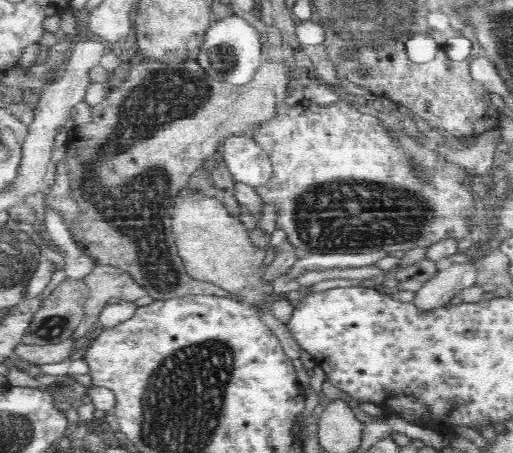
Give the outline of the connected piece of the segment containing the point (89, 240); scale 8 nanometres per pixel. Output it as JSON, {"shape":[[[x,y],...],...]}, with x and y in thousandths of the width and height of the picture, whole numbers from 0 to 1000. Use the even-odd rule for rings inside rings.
{"shape":[[[277,130],[277,135],[263,146],[253,146],[250,150],[250,166],[248,172],[230,190],[220,194],[216,201],[212,201],[207,212],[205,221],[201,225],[193,225],[189,232],[179,236],[179,254],[181,260],[177,260],[177,269],[166,269],[166,274],[148,276],[146,283],[138,289],[138,300],[135,302],[131,318],[129,318],[129,344],[123,349],[127,355],[127,366],[131,380],[136,384],[136,424],[138,430],[142,430],[142,442],[150,444],[152,455],[152,468],[146,477],[146,492],[142,494],[142,512],[138,512],[138,523],[142,523],[142,532],[146,532],[146,539],[150,539],[150,545],[158,550],[158,556],[162,561],[185,570],[191,574],[193,581],[212,585],[212,587],[224,587],[228,592],[234,592],[236,596],[251,603],[263,616],[263,623],[271,625],[271,629],[279,631],[283,640],[287,640],[287,662],[329,662],[331,658],[353,658],[368,651],[384,651],[384,649],[404,649],[411,653],[437,653],[439,658],[446,660],[458,660],[466,664],[464,658],[460,658],[460,649],[450,649],[448,645],[442,645],[442,640],[431,640],[427,631],[405,627],[404,623],[386,620],[380,618],[376,611],[368,609],[365,605],[361,585],[357,583],[357,576],[353,574],[351,563],[347,561],[345,541],[343,541],[343,523],[341,517],[337,517],[335,510],[335,464],[337,453],[343,446],[343,437],[347,435],[347,428],[351,426],[353,417],[359,417],[365,411],[365,402],[370,393],[370,389],[388,371],[388,362],[396,362],[415,336],[419,336],[421,329],[427,329],[429,316],[433,309],[439,309],[442,302],[448,302],[450,298],[478,298],[485,296],[487,291],[495,289],[499,283],[505,283],[505,276],[509,272],[515,272],[517,267],[528,265],[538,254],[540,236],[538,232],[552,223],[554,216],[559,216],[563,212],[563,181],[567,177],[563,174],[563,148],[556,143],[552,135],[548,137],[530,137],[522,130],[515,130],[515,135],[507,141],[505,155],[497,161],[497,168],[493,170],[493,177],[487,177],[481,185],[474,188],[456,188],[446,185],[444,181],[427,181],[423,177],[415,177],[411,170],[402,168],[398,155],[388,146],[388,139],[382,135],[382,130],[361,130],[359,135],[353,135],[351,139],[341,141],[322,141],[298,130],[285,132]]]}

